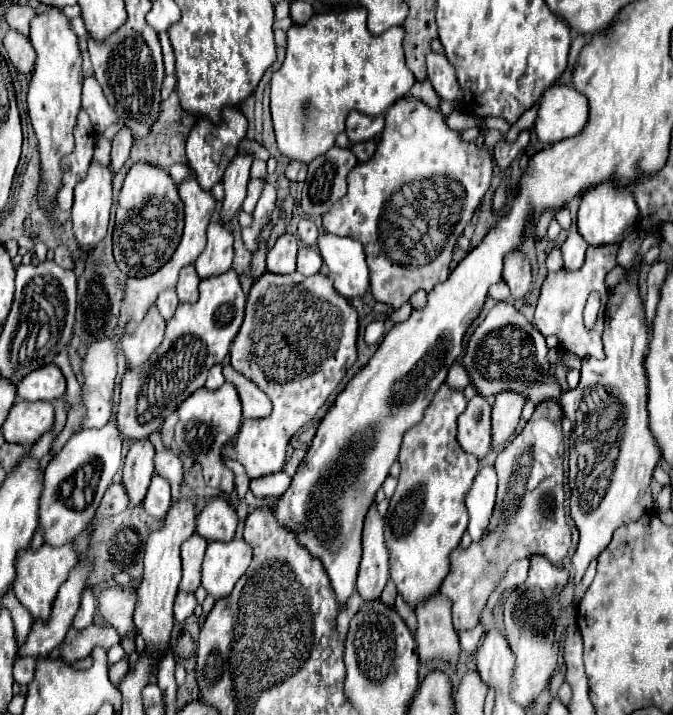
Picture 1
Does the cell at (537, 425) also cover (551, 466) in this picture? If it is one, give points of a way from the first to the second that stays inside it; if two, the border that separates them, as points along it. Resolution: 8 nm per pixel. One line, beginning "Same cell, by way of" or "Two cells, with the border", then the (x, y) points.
Same cell, by way of (547, 467)

